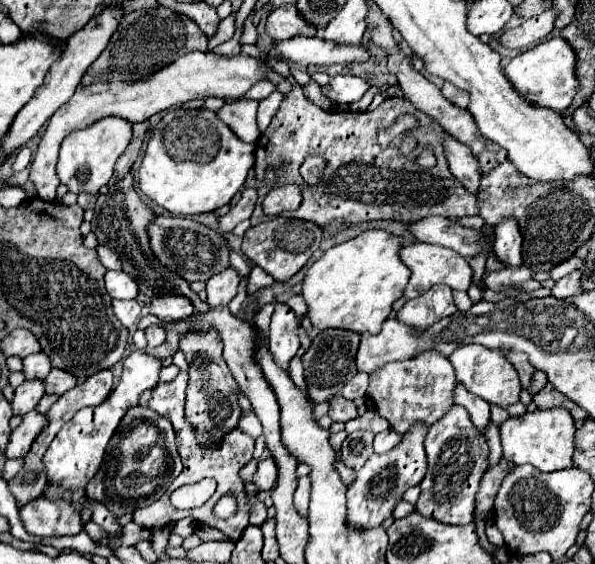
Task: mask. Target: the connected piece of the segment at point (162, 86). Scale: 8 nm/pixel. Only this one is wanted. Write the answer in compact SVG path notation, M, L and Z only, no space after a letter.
M187 53L173 61L173 65L167 65L165 69L159 69L147 79L137 81L97 81L91 85L77 85L73 97L61 105L53 117L49 119L47 131L39 143L39 149L35 153L29 179L37 187L37 195L43 201L55 201L55 189L59 185L57 177L57 155L61 141L75 129L83 129L91 125L93 121L101 117L125 117L131 123L145 121L159 111L165 111L173 105L181 105L191 99L207 99L207 97L241 97L245 95L251 85L255 85L259 79L265 79L263 69L269 69L263 61L247 57L247 55L235 55L235 57L221 57L215 53Z

